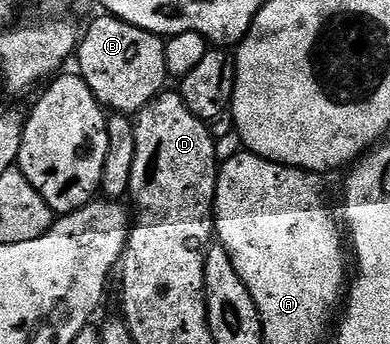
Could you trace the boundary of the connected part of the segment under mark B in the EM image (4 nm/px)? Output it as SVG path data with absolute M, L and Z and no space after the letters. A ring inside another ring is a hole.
M100 16L80 38L75 54L76 68L106 110L117 115L136 115L166 88L165 41L156 33L143 31L118 17Z

